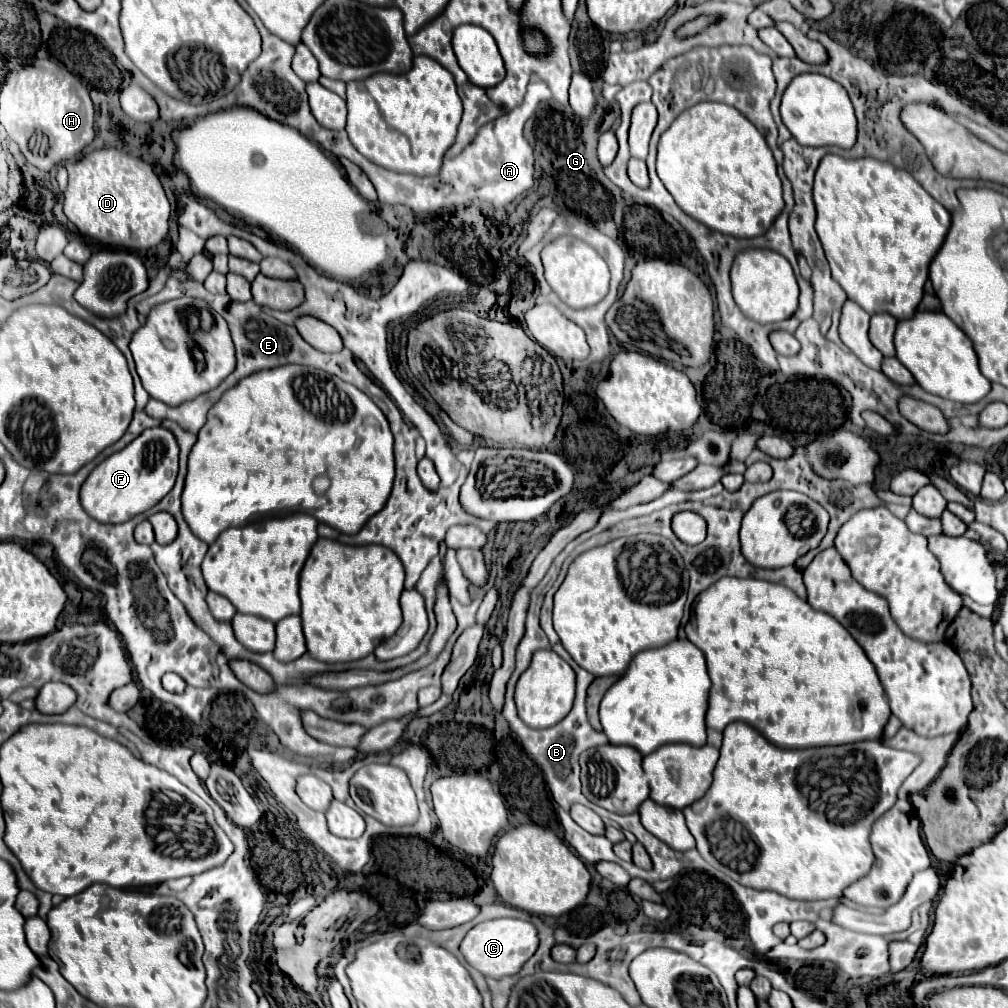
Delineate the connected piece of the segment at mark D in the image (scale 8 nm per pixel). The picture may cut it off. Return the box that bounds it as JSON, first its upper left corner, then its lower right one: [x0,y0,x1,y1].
[64,149,170,249]

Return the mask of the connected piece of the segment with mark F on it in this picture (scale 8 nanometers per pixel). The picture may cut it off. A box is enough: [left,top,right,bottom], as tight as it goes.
[80,427,178,523]

